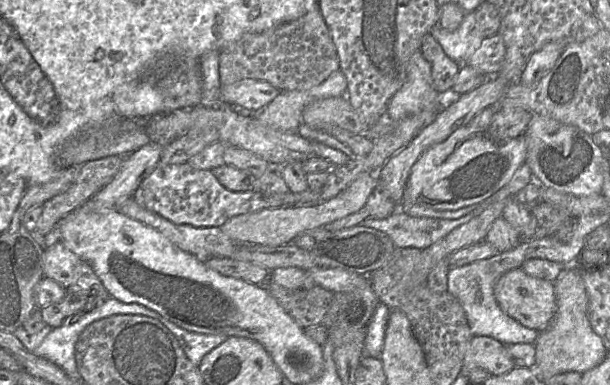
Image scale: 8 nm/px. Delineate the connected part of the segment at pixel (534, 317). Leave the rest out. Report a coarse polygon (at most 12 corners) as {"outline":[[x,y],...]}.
{"outline":[[522,268],[494,296],[504,313],[537,332],[557,311],[553,283]]}

